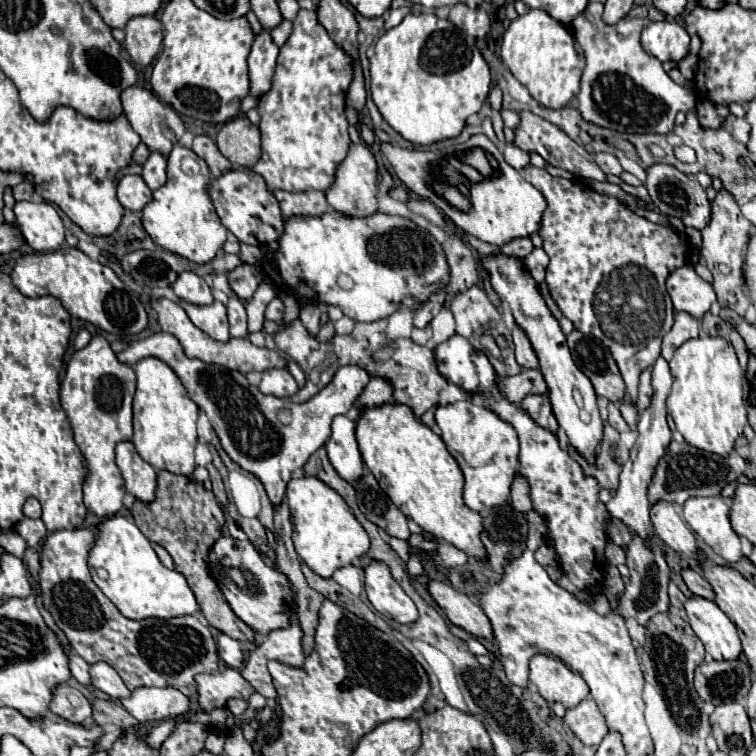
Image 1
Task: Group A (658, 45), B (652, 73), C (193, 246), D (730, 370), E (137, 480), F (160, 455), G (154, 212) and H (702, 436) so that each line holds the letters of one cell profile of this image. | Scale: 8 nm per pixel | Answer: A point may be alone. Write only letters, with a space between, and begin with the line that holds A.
A
B
C G
D H
E
F

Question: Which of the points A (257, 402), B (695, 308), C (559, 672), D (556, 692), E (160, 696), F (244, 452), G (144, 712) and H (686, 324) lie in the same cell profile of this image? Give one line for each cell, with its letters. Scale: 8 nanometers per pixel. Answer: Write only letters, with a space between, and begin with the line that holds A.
A F
B
C D
E G
H

